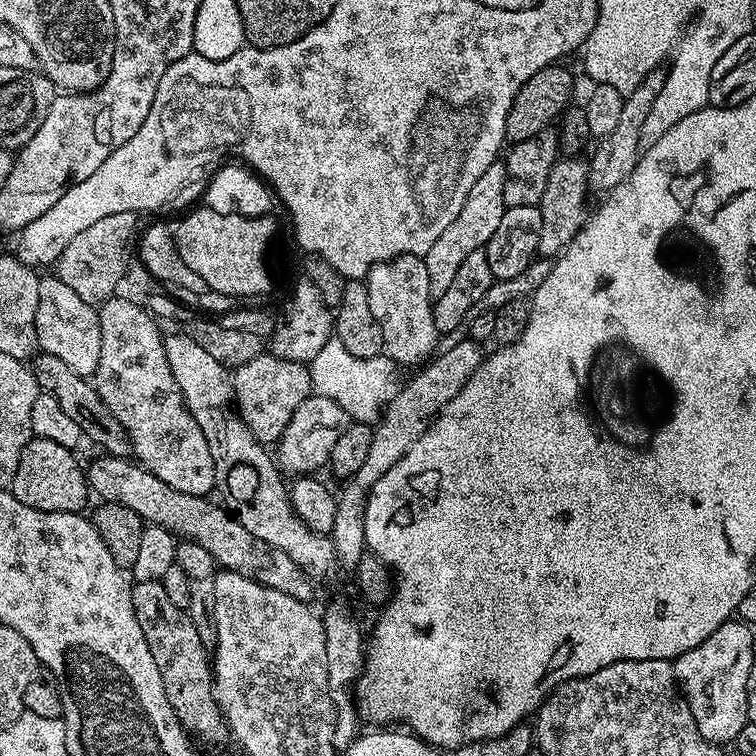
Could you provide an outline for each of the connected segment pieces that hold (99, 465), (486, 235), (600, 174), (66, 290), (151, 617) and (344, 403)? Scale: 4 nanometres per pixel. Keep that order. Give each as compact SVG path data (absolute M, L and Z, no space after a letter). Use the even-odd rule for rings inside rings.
M100 454L92 465L87 465L86 475L89 489L95 495L97 492L101 501L126 506L149 525L160 524L177 538L198 542L202 550L210 550L221 569L242 574L270 590L278 590L304 603L311 601L314 584L301 567L282 550L262 542L262 538L254 538L254 534L239 524L227 507L220 505L219 508L211 504L211 499L202 496L182 494L166 486L166 482L159 480L147 468L123 456Z
M503 163L492 164L478 182L470 189L470 194L466 198L466 203L462 205L462 210L458 213L458 218L442 230L438 242L430 246L428 253L423 256L426 262L426 274L430 274L430 290L433 297L442 294L446 286L450 286L450 281L454 279L454 273L458 271L458 266L462 266L462 261L466 254L470 254L475 248L483 248L490 242L490 234L498 230L498 222L502 222L502 214L505 210L504 199L502 198L502 186L506 180L506 170Z
M652 70L643 81L628 95L624 97L622 106L622 118L618 118L618 126L610 130L610 134L599 137L596 149L592 152L592 160L587 161L588 186L593 193L607 194L623 182L634 170L642 155L640 135L642 134L642 122L646 122L646 114L650 114L650 106L654 106L654 100L664 88L665 73L660 70Z
M48 274L40 281L38 314L36 315L36 343L41 353L62 358L70 370L79 376L95 377L98 358L102 354L100 314L93 305L86 303L66 282Z
M158 580L133 583L132 601L134 618L138 618L138 626L142 626L142 638L146 638L150 654L154 654L158 674L162 674L166 698L185 732L193 737L196 735L204 744L220 744L224 739L227 741L230 736L228 723L212 689L210 648L202 642L187 611L170 602L163 583Z
M335 338L326 342L322 350L310 361L308 373L312 379L312 390L315 395L330 398L338 402L342 410L357 424L376 425L384 408L393 395L392 371L394 365L387 356L381 354L374 358L354 358L346 346Z

